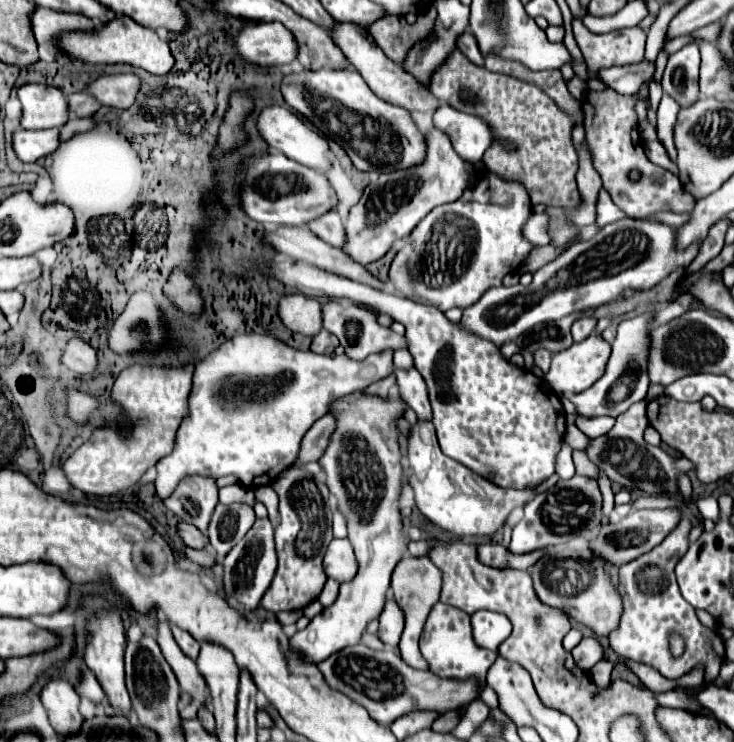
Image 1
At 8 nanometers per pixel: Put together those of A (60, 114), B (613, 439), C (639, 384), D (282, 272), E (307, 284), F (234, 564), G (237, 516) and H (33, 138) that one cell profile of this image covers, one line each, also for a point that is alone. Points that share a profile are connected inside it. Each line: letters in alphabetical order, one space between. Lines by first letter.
A
B
C
D E
F
G
H

